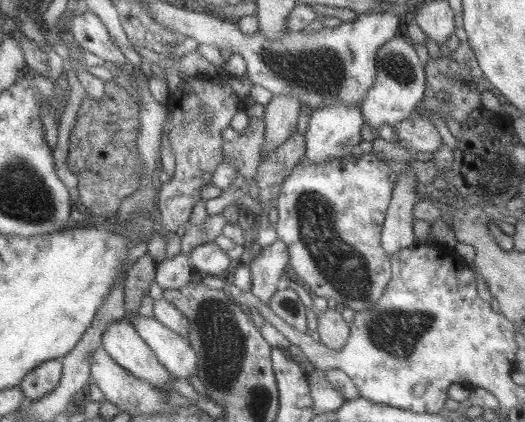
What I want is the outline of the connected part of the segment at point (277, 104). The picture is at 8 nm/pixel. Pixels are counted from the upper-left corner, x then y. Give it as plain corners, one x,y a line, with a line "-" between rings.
291,94
275,95
265,105
266,140
263,146
263,158
264,152
276,150
296,132
300,112
302,112
300,99

